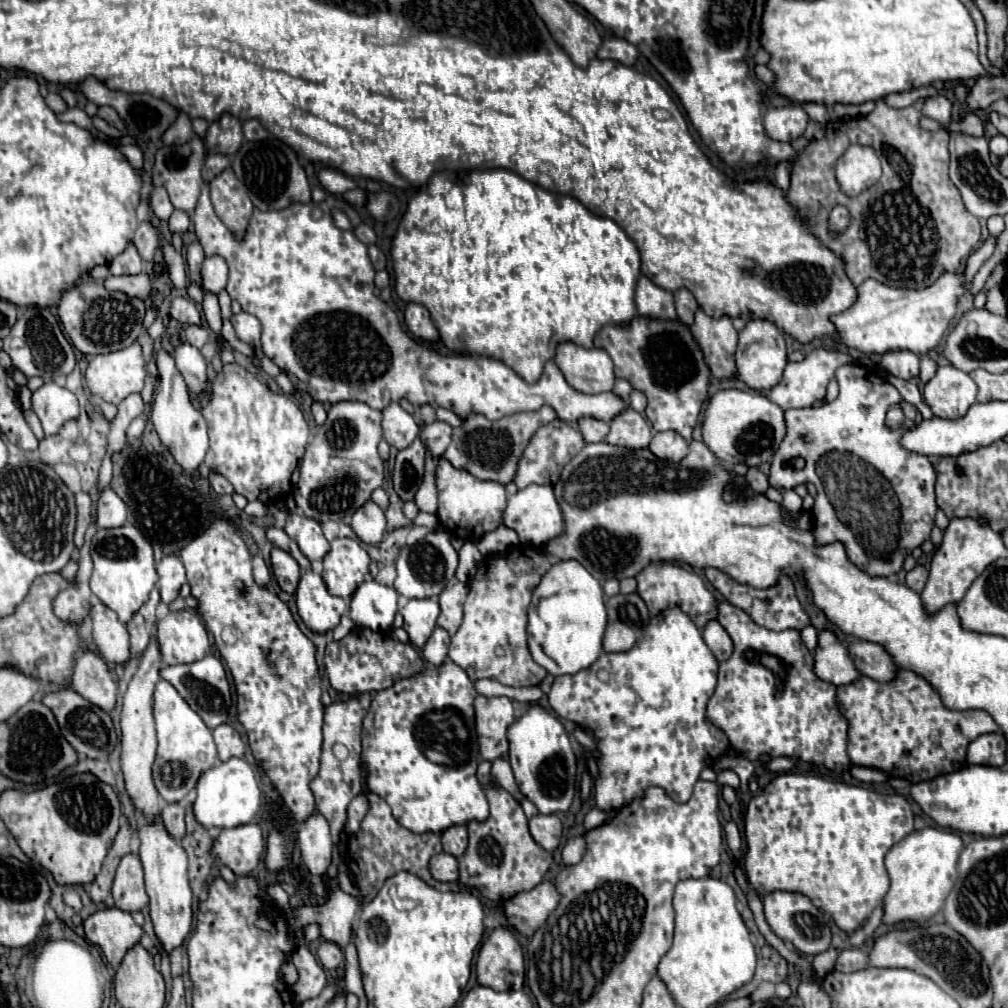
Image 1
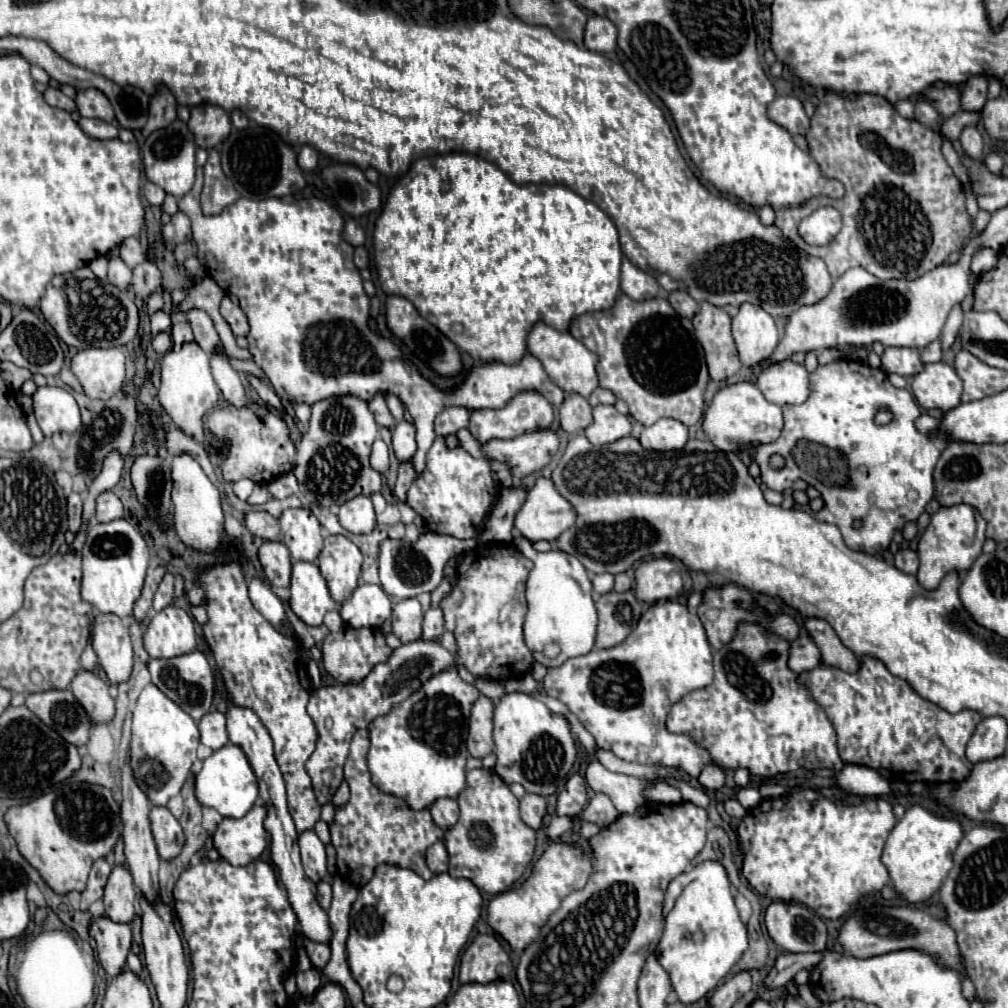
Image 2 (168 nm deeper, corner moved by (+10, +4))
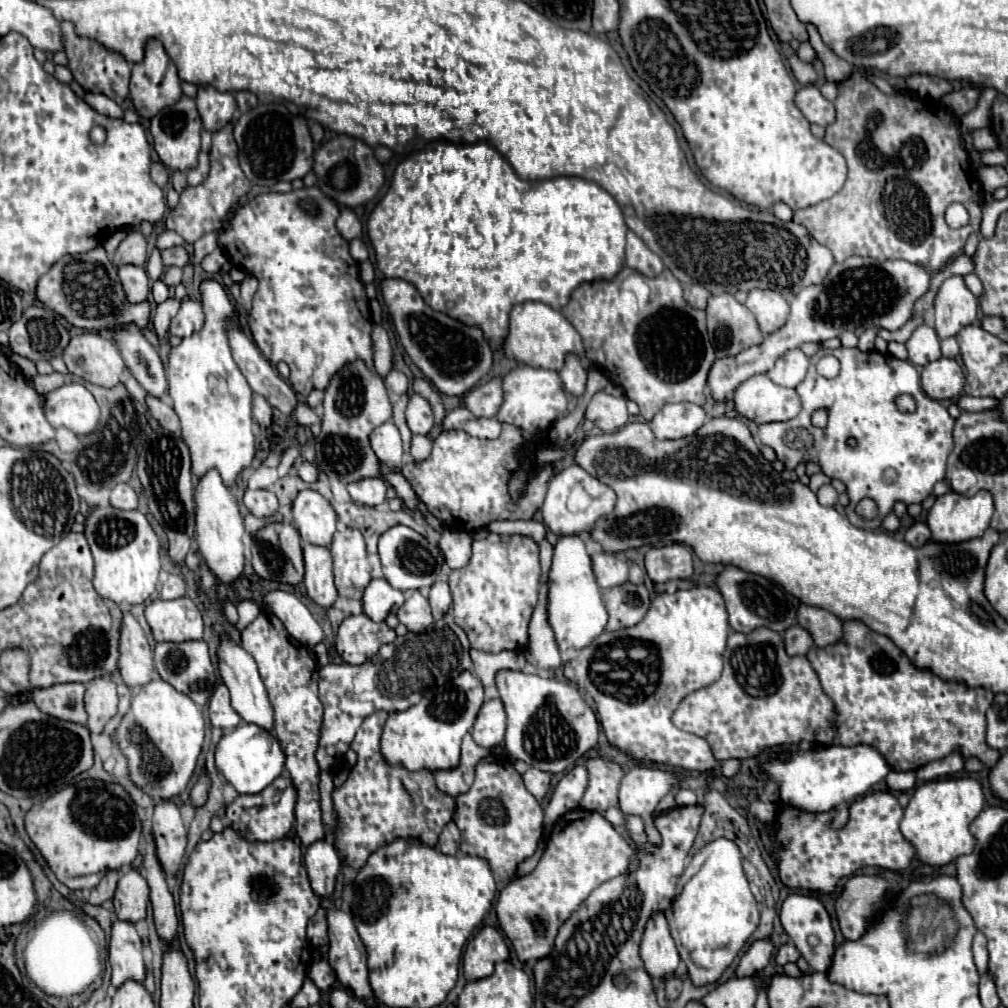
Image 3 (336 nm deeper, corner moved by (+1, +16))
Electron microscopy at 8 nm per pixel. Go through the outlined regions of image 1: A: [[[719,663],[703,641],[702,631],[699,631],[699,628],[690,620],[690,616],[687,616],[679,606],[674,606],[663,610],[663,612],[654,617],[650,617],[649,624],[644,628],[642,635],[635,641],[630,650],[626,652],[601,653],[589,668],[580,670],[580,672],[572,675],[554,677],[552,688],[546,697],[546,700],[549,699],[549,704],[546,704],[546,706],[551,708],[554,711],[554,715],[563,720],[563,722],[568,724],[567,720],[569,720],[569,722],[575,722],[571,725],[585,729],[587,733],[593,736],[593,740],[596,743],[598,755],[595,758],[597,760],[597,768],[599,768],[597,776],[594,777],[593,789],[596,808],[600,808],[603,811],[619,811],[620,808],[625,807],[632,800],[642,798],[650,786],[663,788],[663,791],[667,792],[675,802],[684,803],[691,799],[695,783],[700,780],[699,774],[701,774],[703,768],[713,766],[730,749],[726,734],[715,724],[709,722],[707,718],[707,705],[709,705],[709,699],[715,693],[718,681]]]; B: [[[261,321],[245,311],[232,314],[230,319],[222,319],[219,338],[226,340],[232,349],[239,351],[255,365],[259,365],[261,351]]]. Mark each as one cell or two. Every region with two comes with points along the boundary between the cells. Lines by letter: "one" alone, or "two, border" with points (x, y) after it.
A: one
B: two, border (230, 319), (229, 321), (232, 324), (234, 333), (239, 339), (248, 344), (257, 355)

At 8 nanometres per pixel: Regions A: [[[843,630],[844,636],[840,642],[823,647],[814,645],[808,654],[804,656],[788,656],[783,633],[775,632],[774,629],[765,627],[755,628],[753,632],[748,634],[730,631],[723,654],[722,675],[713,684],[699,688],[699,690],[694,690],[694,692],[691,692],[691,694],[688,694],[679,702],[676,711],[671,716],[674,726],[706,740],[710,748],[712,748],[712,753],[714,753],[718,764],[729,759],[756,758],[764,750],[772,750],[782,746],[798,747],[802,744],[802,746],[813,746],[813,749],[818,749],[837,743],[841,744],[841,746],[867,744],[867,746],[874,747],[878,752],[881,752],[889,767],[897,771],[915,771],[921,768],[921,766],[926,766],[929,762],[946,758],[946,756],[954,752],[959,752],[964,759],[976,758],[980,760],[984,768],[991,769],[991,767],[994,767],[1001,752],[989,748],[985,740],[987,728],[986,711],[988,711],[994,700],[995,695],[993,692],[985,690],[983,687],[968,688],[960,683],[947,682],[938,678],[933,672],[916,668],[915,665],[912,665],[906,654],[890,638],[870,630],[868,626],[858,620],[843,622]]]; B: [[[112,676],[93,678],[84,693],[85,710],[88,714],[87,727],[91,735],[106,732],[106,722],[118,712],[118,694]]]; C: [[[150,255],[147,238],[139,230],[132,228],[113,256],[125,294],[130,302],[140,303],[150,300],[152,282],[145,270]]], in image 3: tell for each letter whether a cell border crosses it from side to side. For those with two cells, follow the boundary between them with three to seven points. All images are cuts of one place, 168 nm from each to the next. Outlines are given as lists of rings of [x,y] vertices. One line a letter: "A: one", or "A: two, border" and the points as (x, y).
A: two, border (806, 655), (809, 666), (817, 676), (821, 689), (833, 701), (837, 723), (836, 742)
B: one
C: two, border (117, 267), (123, 263), (134, 263), (144, 267)

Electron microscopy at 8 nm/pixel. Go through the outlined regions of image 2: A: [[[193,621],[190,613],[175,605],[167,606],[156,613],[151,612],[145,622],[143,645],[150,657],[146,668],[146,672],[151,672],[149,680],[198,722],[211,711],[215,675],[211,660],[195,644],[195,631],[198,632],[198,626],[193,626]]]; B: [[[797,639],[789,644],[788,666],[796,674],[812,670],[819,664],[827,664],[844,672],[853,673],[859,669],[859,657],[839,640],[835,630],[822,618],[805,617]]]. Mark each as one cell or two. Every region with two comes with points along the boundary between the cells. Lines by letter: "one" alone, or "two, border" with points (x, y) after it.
A: two, border (198, 647), (173, 657), (150, 659)
B: two, border (802, 628), (818, 649), (822, 662)

